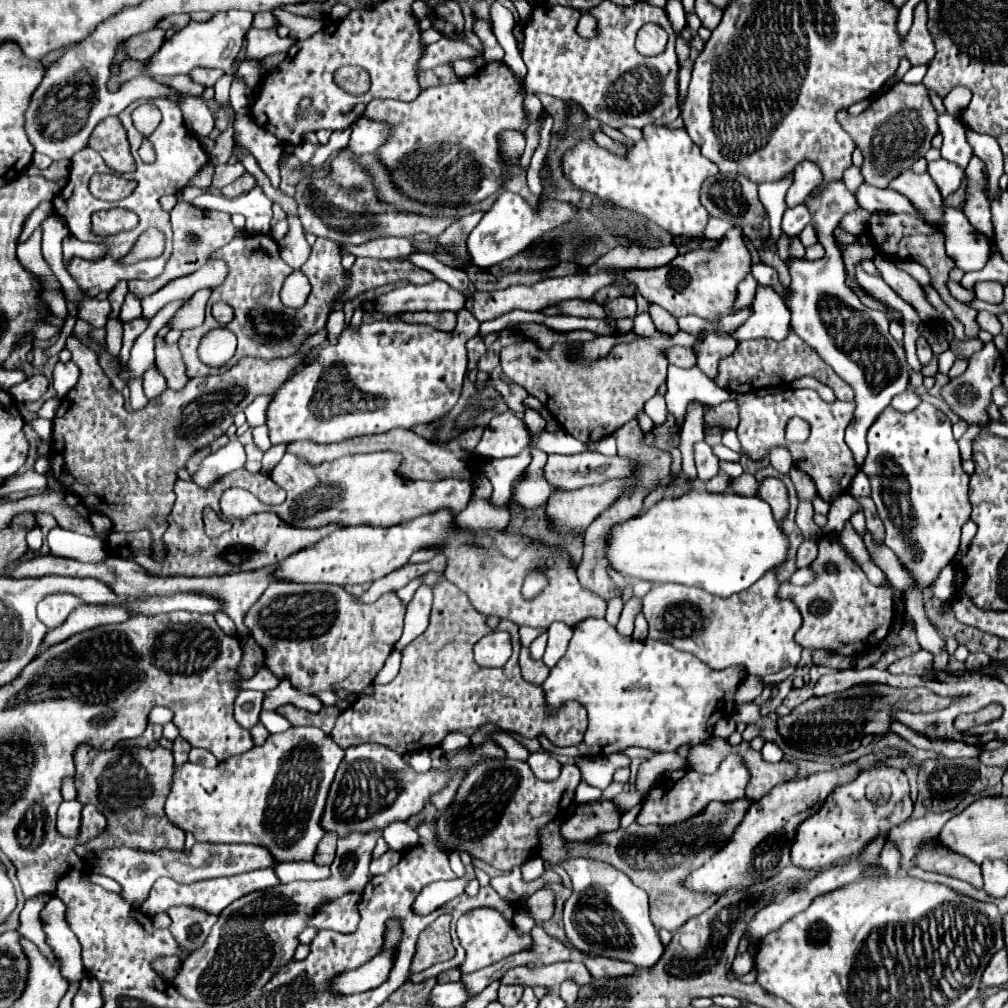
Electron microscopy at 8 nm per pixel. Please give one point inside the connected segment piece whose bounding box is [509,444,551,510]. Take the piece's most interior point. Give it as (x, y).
(533, 492)

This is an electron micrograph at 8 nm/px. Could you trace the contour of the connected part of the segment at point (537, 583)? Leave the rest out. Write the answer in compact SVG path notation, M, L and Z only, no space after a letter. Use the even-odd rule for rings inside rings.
M535 570L535 572L531 572L531 574L525 578L525 584L523 584L523 588L521 588L521 594L523 594L523 598L531 600L531 598L535 598L537 594L541 594L547 584L549 584L549 578L547 578L541 570Z

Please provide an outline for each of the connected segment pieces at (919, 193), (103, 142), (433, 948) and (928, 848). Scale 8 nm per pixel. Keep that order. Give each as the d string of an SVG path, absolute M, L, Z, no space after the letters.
M907 170L899 174L897 178L891 180L891 188L911 200L911 204L925 214L927 222L939 224L941 220L941 210L943 210L943 198L931 180L931 176L925 174L915 174L913 170Z
M105 118L91 134L89 148L97 150L105 164L115 172L131 172L131 154L119 118Z
M441 914L431 926L427 926L427 930L423 930L423 934L419 936L419 942L417 942L415 958L411 962L411 974L423 972L425 968L433 966L441 958L455 956L455 946L451 942L449 924L451 924L451 916Z
M927 840L921 852L917 854L917 866L927 872L939 872L945 876L953 876L959 880L969 882L975 888L983 888L981 868L973 864L969 858L949 852L947 848L935 844L933 840Z

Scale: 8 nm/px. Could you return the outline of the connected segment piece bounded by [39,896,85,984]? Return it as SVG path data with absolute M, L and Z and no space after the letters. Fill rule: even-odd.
M51 898L45 902L39 920L43 924L43 932L47 936L47 944L53 950L55 960L59 962L59 972L63 978L71 982L81 982L85 976L85 968L81 964L81 946L75 938L73 930L65 920L65 904L59 898Z

